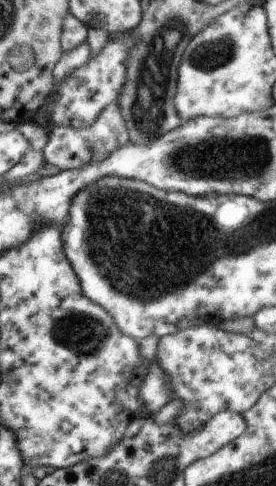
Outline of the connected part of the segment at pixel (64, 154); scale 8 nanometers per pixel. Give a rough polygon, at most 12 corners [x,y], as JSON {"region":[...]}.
{"region":[[116,102],[93,125],[47,129],[43,158],[60,172],[128,145]]}

